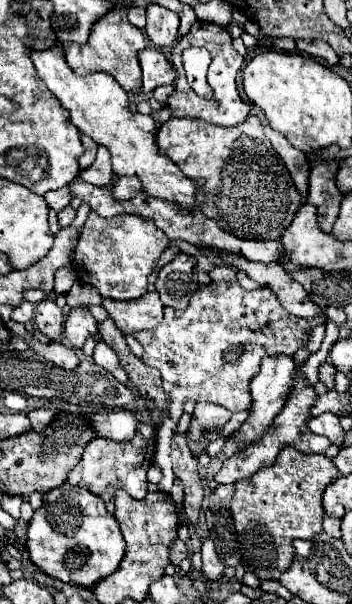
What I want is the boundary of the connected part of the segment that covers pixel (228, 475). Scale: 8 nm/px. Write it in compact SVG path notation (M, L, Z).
M298 372L296 376L296 384L294 384L294 390L290 392L282 412L276 416L276 420L272 422L272 426L260 436L260 440L256 440L252 446L246 446L242 450L238 450L236 454L232 454L224 464L222 468L218 470L218 474L214 476L214 480L218 484L236 484L238 480L244 480L244 478L250 478L254 472L258 472L260 468L264 466L272 466L278 452L286 446L292 446L296 448L298 452L304 452L304 454L324 454L330 446L330 442L324 438L324 436L316 436L314 432L310 432L308 428L308 420L310 420L310 406L312 406L312 400L316 400L316 392L310 384L306 384L306 380L302 378L302 374Z

